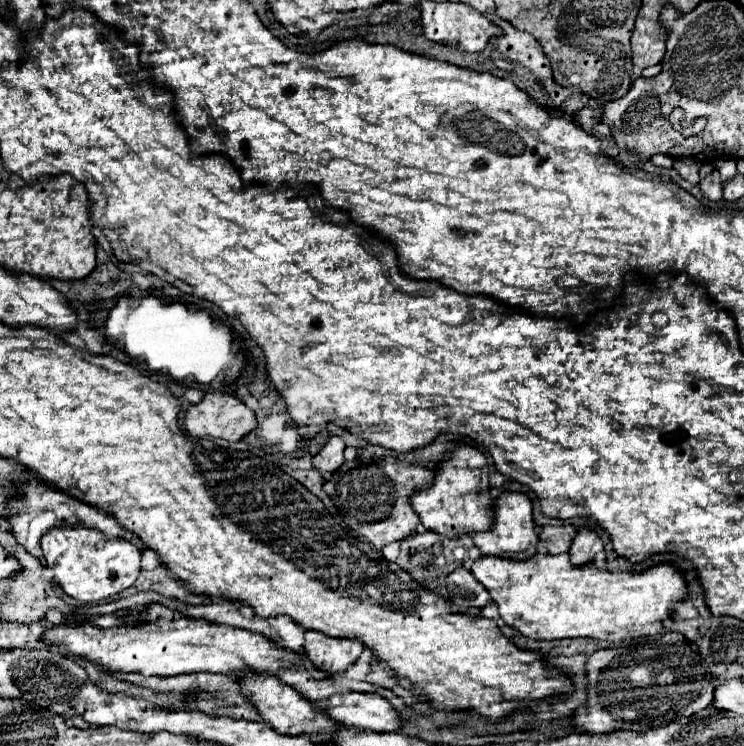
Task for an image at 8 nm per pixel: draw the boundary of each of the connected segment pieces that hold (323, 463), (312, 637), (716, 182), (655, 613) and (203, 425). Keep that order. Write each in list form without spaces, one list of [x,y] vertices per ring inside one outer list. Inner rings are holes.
[[[329,436],[325,446],[319,450],[319,454],[313,456],[313,466],[321,472],[335,472],[343,464],[343,450],[345,442],[339,436]]]
[[[305,630],[303,650],[317,670],[337,674],[361,656],[363,644],[355,638],[329,638],[321,632]]]
[[[711,172],[705,180],[699,182],[699,188],[703,192],[705,198],[709,198],[711,202],[721,202],[723,200],[723,186],[721,186],[721,180],[719,180],[719,172]]]
[[[535,554],[531,560],[509,560],[495,556],[481,556],[473,568],[473,576],[489,590],[491,600],[499,604],[499,614],[507,626],[513,626],[523,636],[533,640],[563,640],[563,638],[599,638],[621,642],[625,638],[639,638],[659,634],[665,620],[673,614],[673,606],[687,600],[685,574],[671,562],[661,562],[643,572],[609,572],[593,564],[575,566],[567,554]]]
[[[223,392],[205,394],[199,404],[185,412],[185,428],[195,438],[213,436],[237,442],[255,426],[255,412],[239,398]]]

